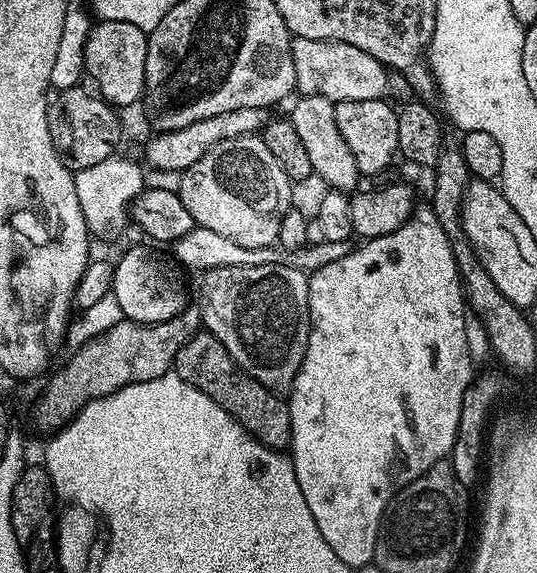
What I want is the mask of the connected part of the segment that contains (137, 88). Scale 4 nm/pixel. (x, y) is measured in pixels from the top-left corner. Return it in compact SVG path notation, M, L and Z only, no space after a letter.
M110 20L97 21L93 25L84 49L84 68L87 77L92 77L91 85L109 106L121 108L132 106L135 102L137 105L143 99L147 51L148 34L142 28L134 28L134 24Z

